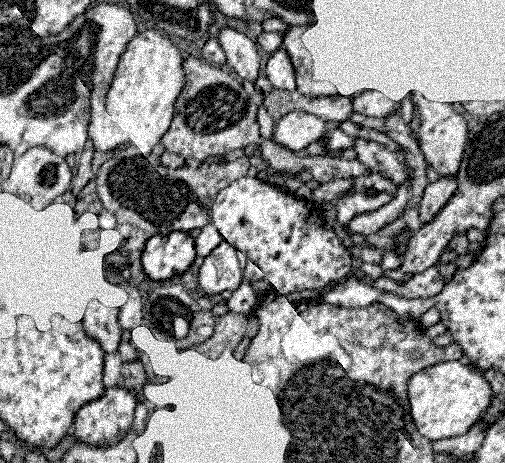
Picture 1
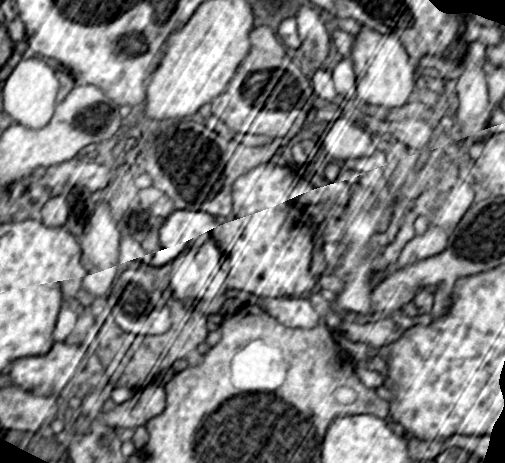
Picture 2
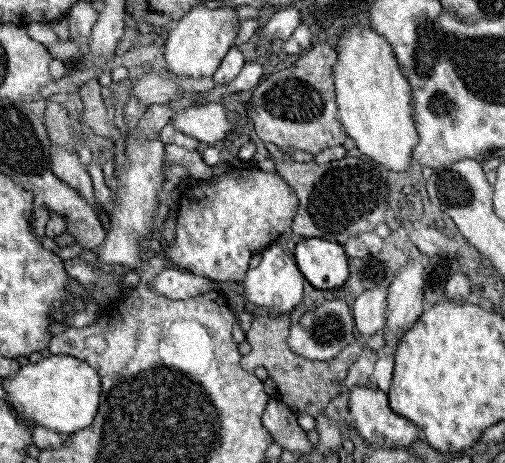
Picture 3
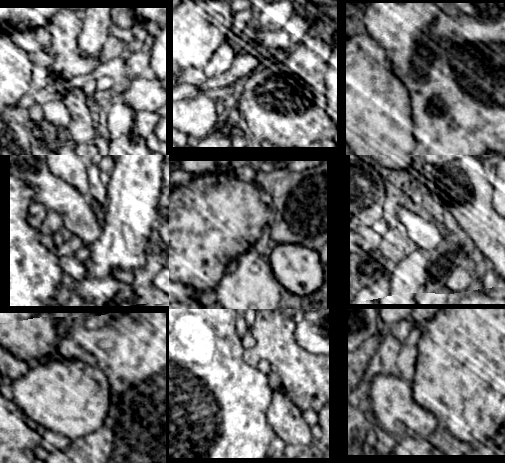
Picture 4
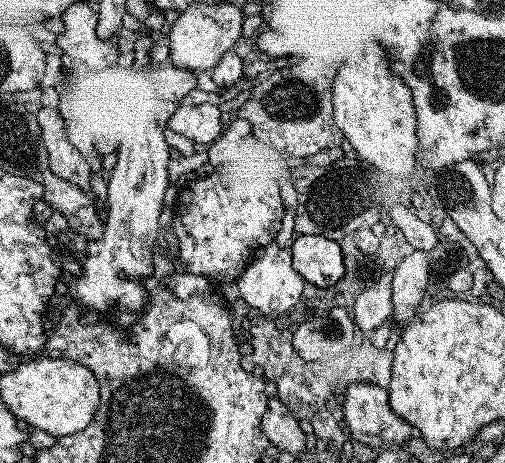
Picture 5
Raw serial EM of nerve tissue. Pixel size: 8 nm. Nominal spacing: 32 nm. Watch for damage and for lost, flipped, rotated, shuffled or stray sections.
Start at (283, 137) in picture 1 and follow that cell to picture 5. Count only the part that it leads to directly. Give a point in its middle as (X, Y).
(203, 124)

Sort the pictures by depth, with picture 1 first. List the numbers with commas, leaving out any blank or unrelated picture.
1, 2, 3, 4, 5

